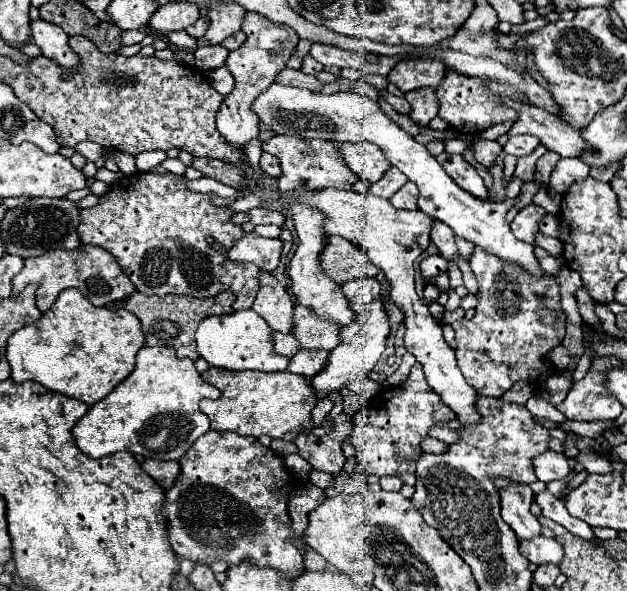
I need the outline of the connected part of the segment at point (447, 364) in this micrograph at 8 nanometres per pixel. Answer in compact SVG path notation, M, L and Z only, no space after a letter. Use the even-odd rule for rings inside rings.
M322 188L322 190L314 190L314 192L280 192L280 204L284 204L284 206L288 206L288 204L292 204L292 200L298 200L300 204L306 204L306 206L310 206L310 208L314 208L314 210L320 210L324 216L326 216L326 220L324 220L324 234L336 234L336 236L342 236L342 238L346 238L346 240L350 240L350 242L354 242L354 244L358 244L358 246L362 246L366 252L368 252L368 256L370 256L370 260L386 274L386 280L390 282L390 296L392 296L392 300L404 310L404 324L406 324L406 336L404 336L404 346L406 346L406 350L410 352L410 354L414 354L416 356L416 360L424 366L424 374L426 374L426 380L428 380L428 384L430 384L430 388L434 390L434 392L438 392L440 394L440 398L442 398L442 402L446 404L446 406L450 406L454 412L456 412L456 416L458 416L458 420L462 422L462 424L470 424L470 422L476 422L480 416L478 416L478 412L476 412L476 408L474 408L474 404L476 404L476 390L462 378L462 372L458 370L458 364L456 364L456 352L448 346L448 342L444 340L444 336L442 336L442 326L440 326L440 322L436 320L436 318L432 318L432 314L428 312L428 306L424 304L424 300L416 294L416 290L414 290L414 260L428 248L428 244L430 244L430 228L432 228L432 218L430 216L426 216L426 214L422 214L420 210L410 210L410 212L406 212L406 210L396 210L386 198L380 198L380 196L374 196L374 194L358 194L358 192L354 192L354 190L336 190L336 188Z

